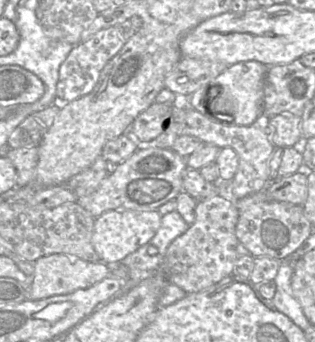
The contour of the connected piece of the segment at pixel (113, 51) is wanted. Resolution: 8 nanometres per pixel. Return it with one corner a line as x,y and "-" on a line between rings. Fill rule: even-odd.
109,27
98,31
88,41
75,45
59,69
59,79
56,86
58,101
69,103
89,94
96,86
105,65
121,50
125,42
117,27

